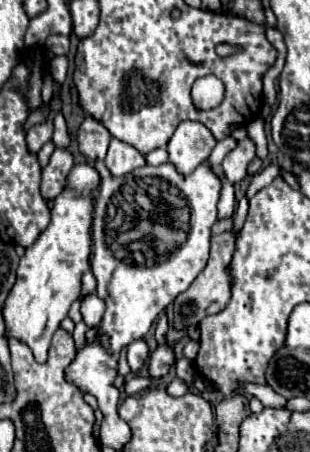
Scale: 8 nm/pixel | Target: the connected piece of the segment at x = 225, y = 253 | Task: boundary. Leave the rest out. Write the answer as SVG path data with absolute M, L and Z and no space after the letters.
M232 229L224 231L220 235L214 235L210 239L210 259L208 259L206 267L190 283L190 287L184 293L180 293L180 297L176 297L176 301L172 303L176 327L198 325L206 315L214 315L226 307L226 303L230 301L230 287L232 287L230 263L232 263L232 255L236 251L236 239L238 239L238 233Z

